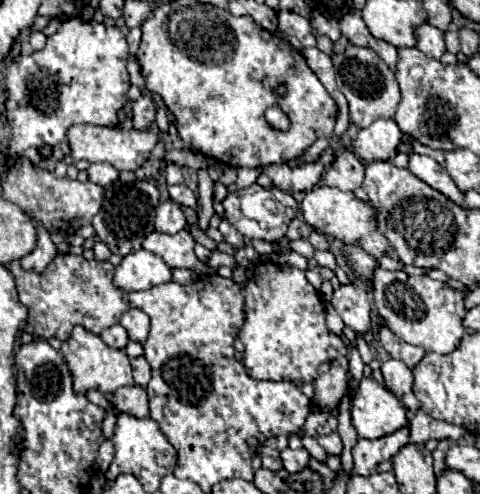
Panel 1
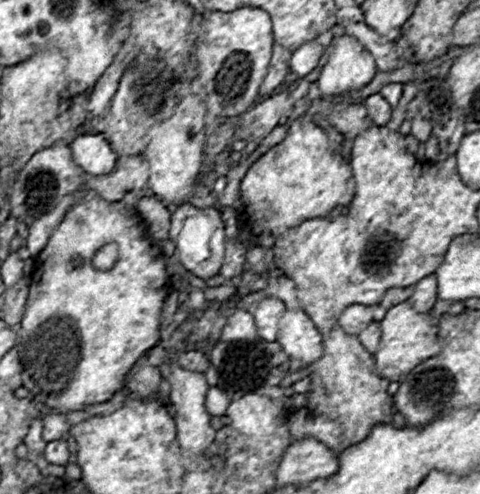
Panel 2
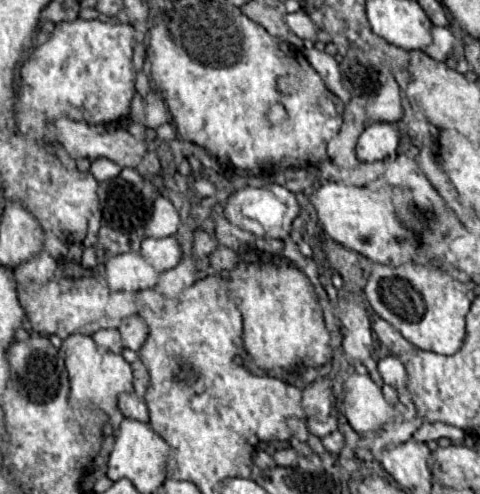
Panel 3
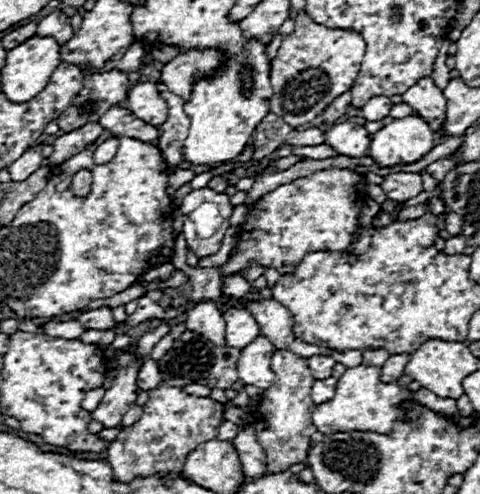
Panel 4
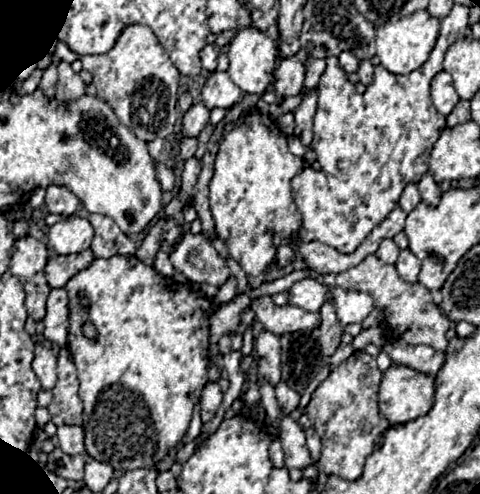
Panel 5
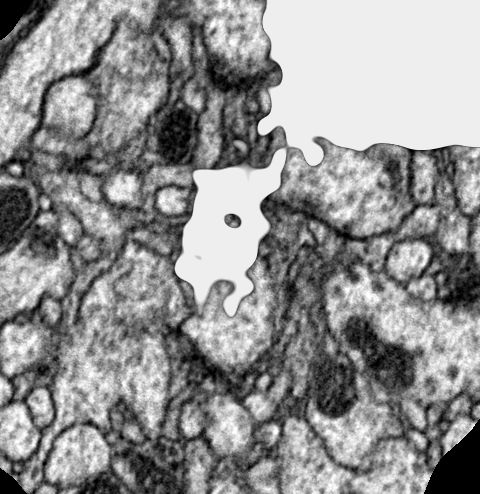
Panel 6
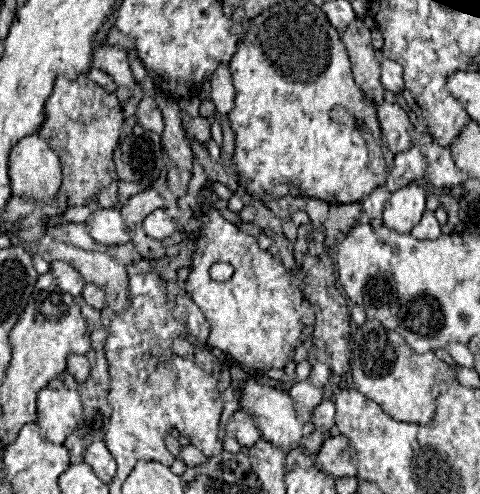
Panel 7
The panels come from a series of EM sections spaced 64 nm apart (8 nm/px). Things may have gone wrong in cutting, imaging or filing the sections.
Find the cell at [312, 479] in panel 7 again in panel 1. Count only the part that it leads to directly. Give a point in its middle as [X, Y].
[414, 469]

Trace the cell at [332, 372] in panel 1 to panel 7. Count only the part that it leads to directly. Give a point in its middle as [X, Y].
[240, 426]

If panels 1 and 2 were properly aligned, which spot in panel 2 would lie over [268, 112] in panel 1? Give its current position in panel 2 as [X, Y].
[104, 267]

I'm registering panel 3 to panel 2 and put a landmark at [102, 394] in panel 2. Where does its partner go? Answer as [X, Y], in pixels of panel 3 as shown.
[150, 67]

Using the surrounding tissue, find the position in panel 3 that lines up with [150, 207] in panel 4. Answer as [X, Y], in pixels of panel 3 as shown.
[272, 154]

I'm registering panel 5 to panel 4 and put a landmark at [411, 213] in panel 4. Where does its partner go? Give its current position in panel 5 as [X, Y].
[313, 88]

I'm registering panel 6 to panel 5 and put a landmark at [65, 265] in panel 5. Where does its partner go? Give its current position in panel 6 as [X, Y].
[415, 226]

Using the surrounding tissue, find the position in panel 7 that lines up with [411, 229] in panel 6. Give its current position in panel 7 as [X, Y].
[397, 177]

